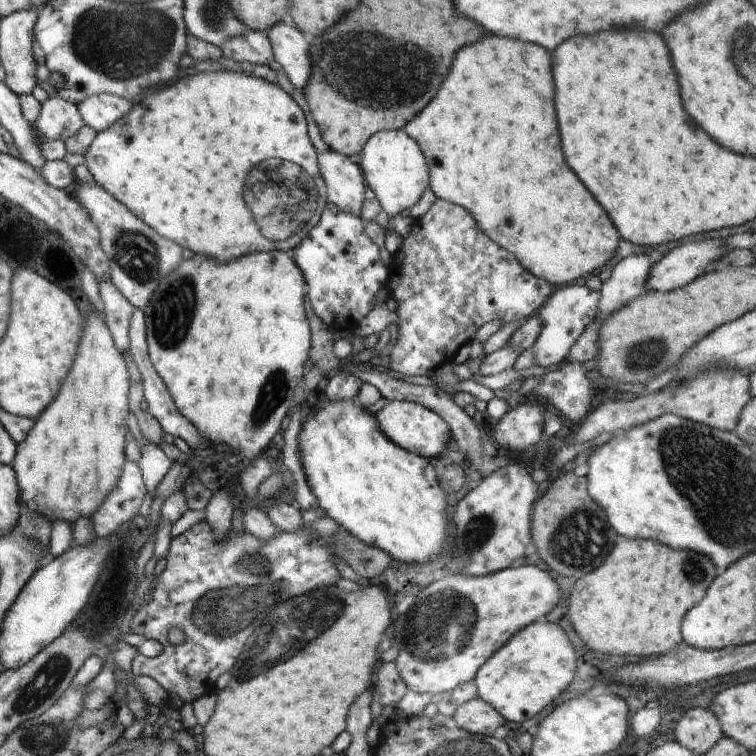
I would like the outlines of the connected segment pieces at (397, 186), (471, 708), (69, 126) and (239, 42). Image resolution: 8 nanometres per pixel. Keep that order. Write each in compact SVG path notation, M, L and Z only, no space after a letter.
M403 129L382 130L368 139L361 151L360 171L381 210L392 219L411 209L429 187L429 171L418 144Z
M476 697L456 708L453 715L456 724L469 733L493 737L496 728L504 725L504 718L488 702Z
M49 96L41 103L40 116L34 122L44 138L48 140L68 140L84 126L84 120L78 112L77 105L61 98Z
M246 31L243 35L227 39L219 47L223 57L235 62L265 65L273 59L271 45L264 31Z

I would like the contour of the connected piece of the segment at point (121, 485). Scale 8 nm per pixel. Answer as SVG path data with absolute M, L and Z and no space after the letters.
M126 459L116 488L106 496L104 504L91 516L96 534L110 536L122 524L130 522L146 496L147 488L139 464Z

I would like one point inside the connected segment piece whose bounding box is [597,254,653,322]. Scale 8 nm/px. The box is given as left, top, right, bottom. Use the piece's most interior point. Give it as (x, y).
(627, 281)

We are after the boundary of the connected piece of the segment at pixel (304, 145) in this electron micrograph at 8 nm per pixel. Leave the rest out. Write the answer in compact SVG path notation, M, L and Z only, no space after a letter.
M233 71L200 72L194 76L176 78L166 85L166 88L154 89L152 94L142 98L138 104L133 103L132 110L128 114L124 114L124 118L114 122L108 130L96 133L96 138L92 140L90 148L84 154L86 159L84 164L90 170L90 174L94 176L94 180L108 194L131 210L132 214L138 216L142 222L146 222L150 228L156 230L163 239L170 238L172 242L176 242L184 248L190 248L190 250L196 250L196 252L202 252L202 254L214 256L214 258L224 258L224 260L234 260L234 258L240 258L242 254L248 254L248 252L272 250L289 253L300 245L300 242L307 237L308 232L320 221L324 206L328 202L325 185L318 169L317 150L310 141L307 128L304 112L278 84L269 82L263 77Z

